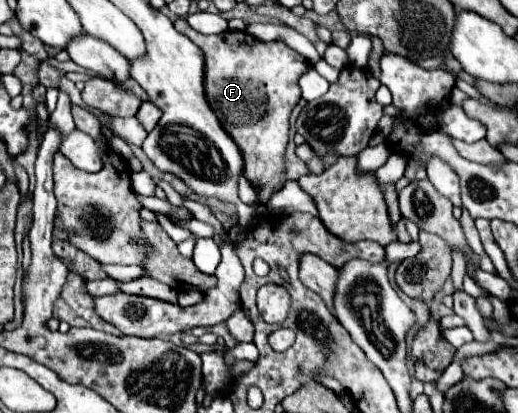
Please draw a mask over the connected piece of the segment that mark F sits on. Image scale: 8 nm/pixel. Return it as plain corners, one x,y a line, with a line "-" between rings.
186,19
174,21
174,27
202,49
206,99
242,153
244,177
258,187
260,201
268,203
272,193
280,191
286,181
284,153
288,145
288,119
300,99
298,75
306,71
308,61
284,41
264,43
244,31
202,35

